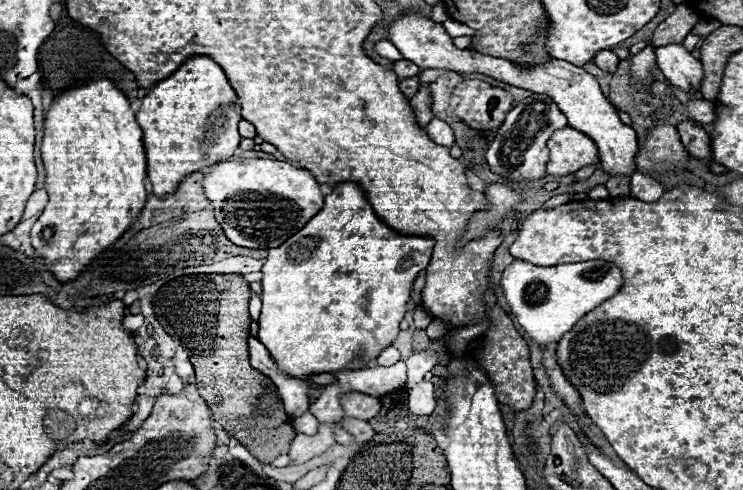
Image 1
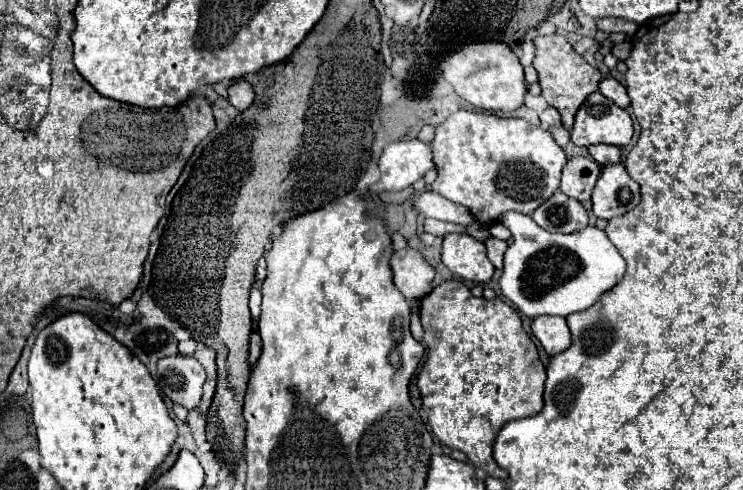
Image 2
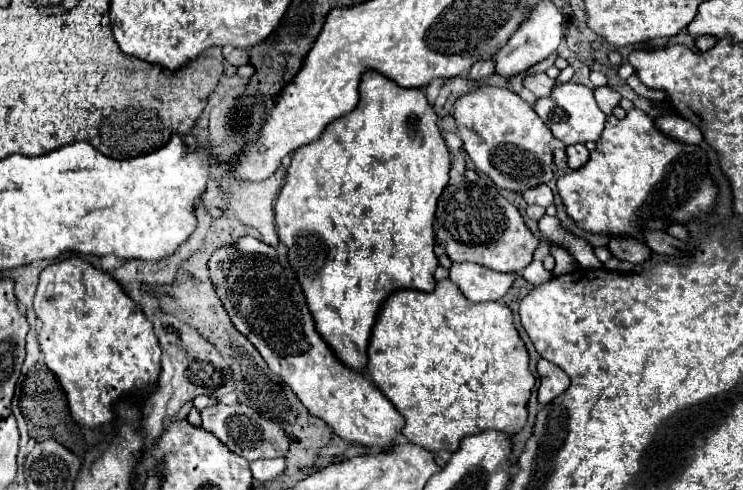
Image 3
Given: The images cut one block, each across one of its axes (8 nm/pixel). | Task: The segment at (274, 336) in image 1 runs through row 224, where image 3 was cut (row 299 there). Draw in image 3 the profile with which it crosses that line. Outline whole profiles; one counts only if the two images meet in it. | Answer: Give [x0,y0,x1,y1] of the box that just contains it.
[274,72,450,372]

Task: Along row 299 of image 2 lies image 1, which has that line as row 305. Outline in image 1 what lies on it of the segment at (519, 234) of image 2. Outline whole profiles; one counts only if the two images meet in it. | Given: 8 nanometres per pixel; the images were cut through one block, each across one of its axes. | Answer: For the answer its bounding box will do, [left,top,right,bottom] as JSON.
[500,260,622,346]

